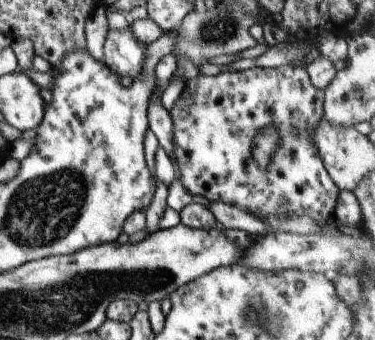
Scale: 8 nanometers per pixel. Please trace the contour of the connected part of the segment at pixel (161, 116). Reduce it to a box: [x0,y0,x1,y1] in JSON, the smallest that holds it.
[147,89,176,166]

